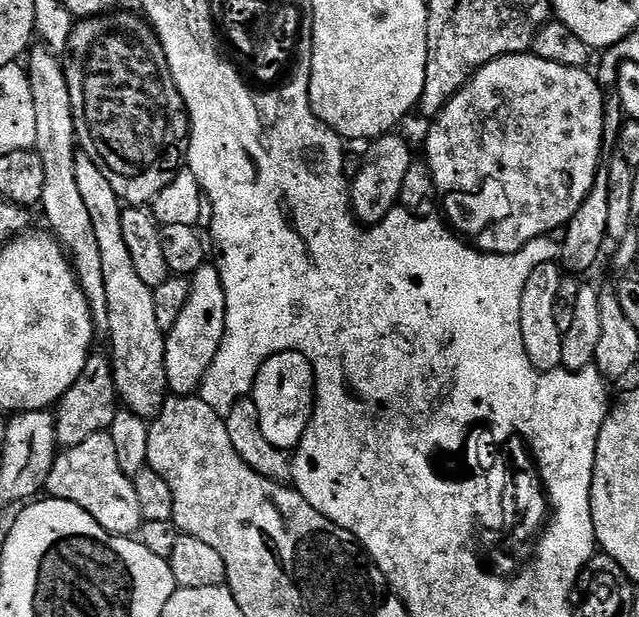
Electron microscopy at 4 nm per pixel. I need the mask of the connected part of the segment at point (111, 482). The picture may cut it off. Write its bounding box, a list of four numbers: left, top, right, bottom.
[45,431,144,537]

